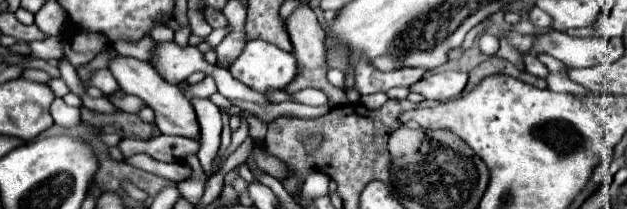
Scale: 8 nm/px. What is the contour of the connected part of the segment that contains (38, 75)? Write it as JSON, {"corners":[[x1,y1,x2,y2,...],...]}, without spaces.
{"corners":[[28,68,28,70,24,70,22,76,28,78,28,80,34,80,34,82,50,82,50,80,52,80,52,76,50,76,48,72,44,72,44,70,36,70,36,68]]}

